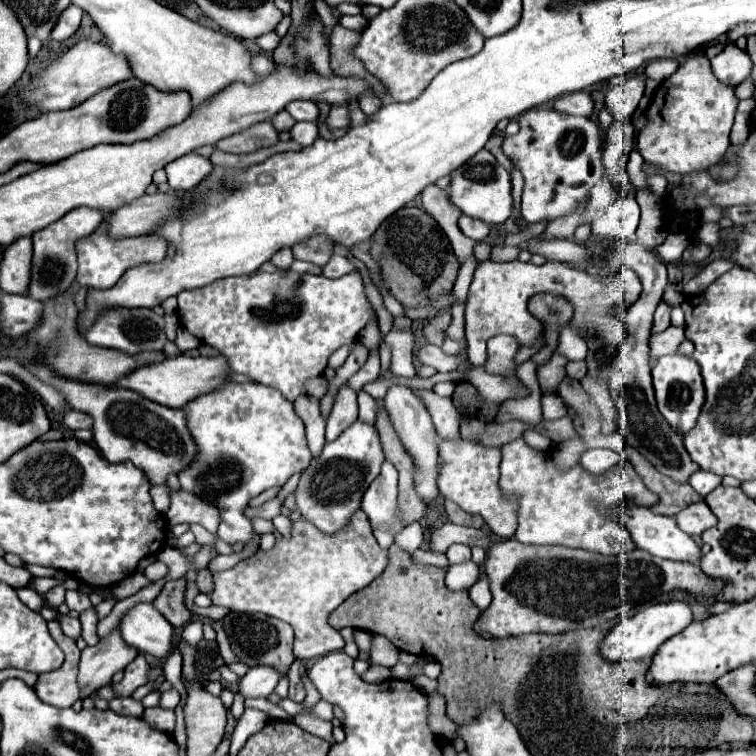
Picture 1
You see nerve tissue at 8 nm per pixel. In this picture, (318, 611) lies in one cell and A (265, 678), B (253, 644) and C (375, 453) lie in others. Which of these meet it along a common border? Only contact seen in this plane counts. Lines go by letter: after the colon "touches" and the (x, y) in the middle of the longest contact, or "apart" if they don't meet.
A: apart
B: touches (275, 618)
C: touches (328, 532)

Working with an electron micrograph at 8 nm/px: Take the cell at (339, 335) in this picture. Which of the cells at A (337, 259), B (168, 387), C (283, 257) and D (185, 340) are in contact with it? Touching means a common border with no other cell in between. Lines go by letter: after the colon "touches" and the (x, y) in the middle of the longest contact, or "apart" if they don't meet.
A: touches (339, 277)
B: touches (226, 361)
C: touches (278, 266)
D: touches (191, 333)

